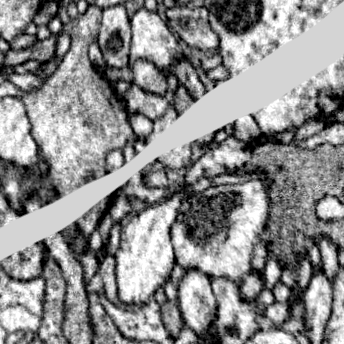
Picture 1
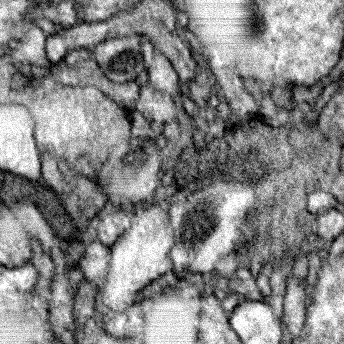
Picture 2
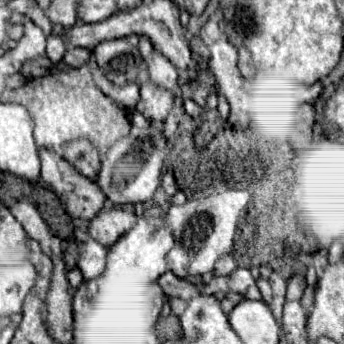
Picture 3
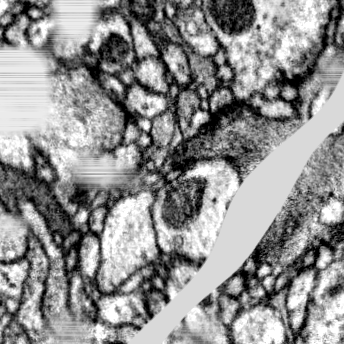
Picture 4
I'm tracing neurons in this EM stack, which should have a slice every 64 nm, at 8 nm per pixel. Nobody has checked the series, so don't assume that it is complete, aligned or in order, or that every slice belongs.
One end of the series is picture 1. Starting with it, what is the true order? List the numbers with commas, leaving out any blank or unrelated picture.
1, 4, 2, 3

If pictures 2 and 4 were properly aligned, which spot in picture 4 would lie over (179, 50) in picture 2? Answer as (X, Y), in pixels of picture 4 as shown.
(168, 39)

